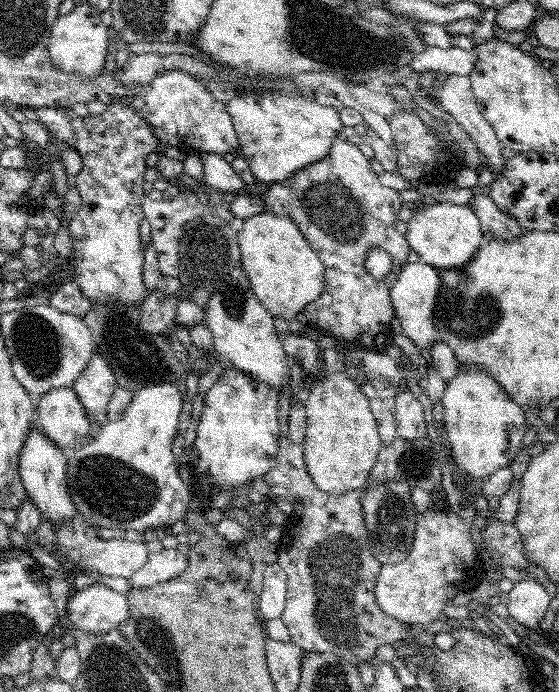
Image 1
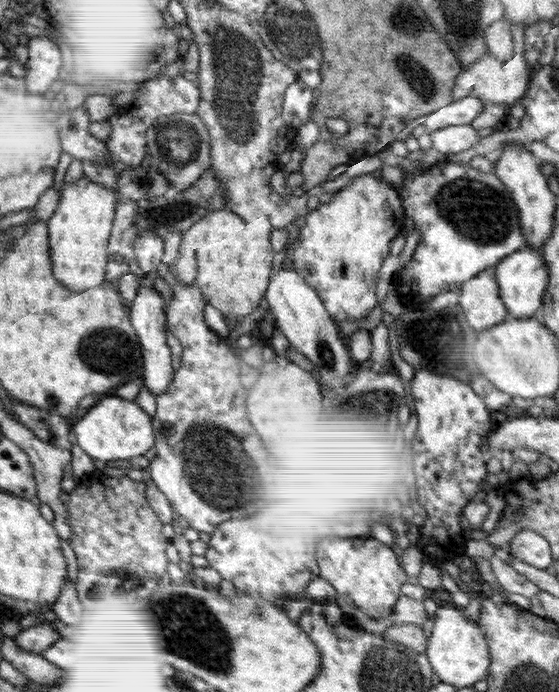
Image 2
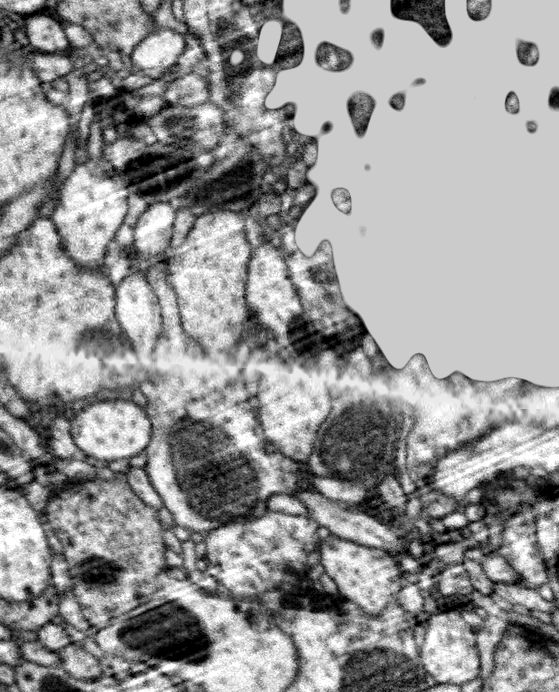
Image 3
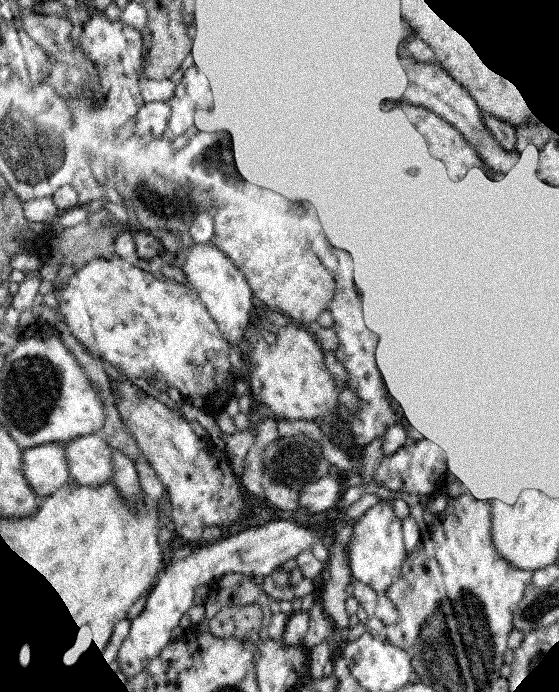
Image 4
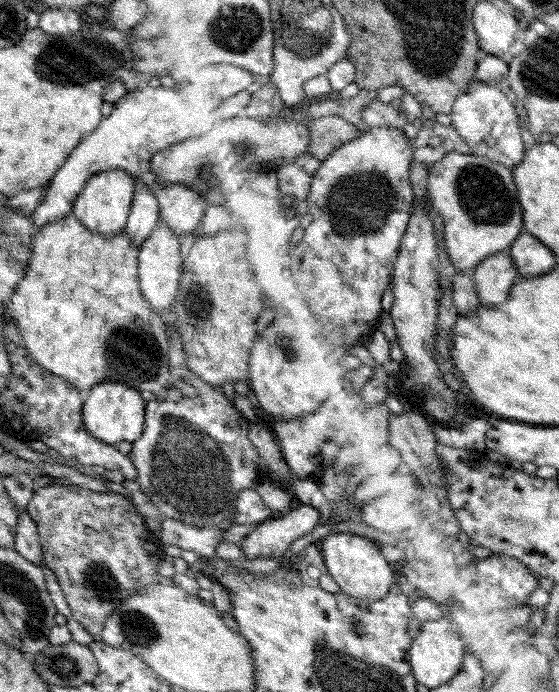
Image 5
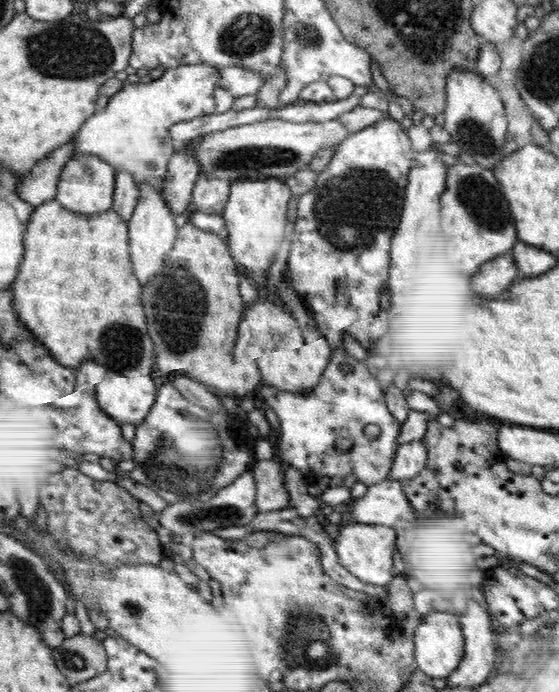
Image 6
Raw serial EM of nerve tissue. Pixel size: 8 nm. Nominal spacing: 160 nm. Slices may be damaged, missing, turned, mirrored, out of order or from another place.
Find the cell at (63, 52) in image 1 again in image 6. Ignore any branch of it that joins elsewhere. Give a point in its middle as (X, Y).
(439, 641)

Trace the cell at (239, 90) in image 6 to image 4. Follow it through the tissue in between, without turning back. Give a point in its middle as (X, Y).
(151, 121)

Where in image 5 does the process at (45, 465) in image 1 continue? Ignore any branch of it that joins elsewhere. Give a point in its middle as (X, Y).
(485, 117)

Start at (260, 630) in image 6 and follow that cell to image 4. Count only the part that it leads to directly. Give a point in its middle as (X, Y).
(455, 596)

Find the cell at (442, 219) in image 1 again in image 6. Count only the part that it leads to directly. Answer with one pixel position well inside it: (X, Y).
(127, 395)

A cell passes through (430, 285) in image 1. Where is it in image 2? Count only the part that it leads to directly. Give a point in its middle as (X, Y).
(149, 313)

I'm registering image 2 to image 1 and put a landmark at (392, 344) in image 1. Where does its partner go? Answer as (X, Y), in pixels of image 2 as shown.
(177, 332)

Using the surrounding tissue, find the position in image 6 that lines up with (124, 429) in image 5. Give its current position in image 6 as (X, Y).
(131, 419)

